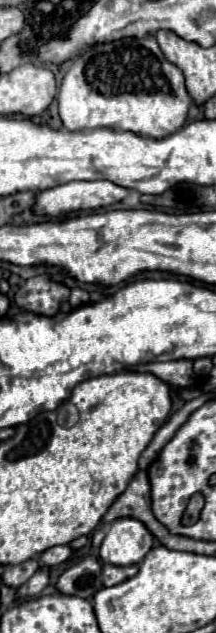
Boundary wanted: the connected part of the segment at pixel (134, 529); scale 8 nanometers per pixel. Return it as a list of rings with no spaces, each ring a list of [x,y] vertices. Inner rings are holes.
[[[122,517],[114,521],[100,545],[100,559],[110,565],[138,565],[152,549],[152,533],[136,519]]]

